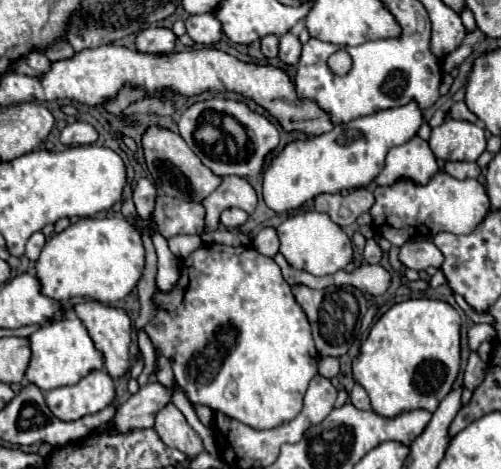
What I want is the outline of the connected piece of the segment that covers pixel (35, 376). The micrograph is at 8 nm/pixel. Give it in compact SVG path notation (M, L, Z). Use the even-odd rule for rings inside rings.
M76 316L40 326L30 336L30 346L32 346L32 358L30 358L30 366L26 370L26 380L40 386L44 392L50 388L78 384L92 370L104 368L104 354L94 346L86 326Z

